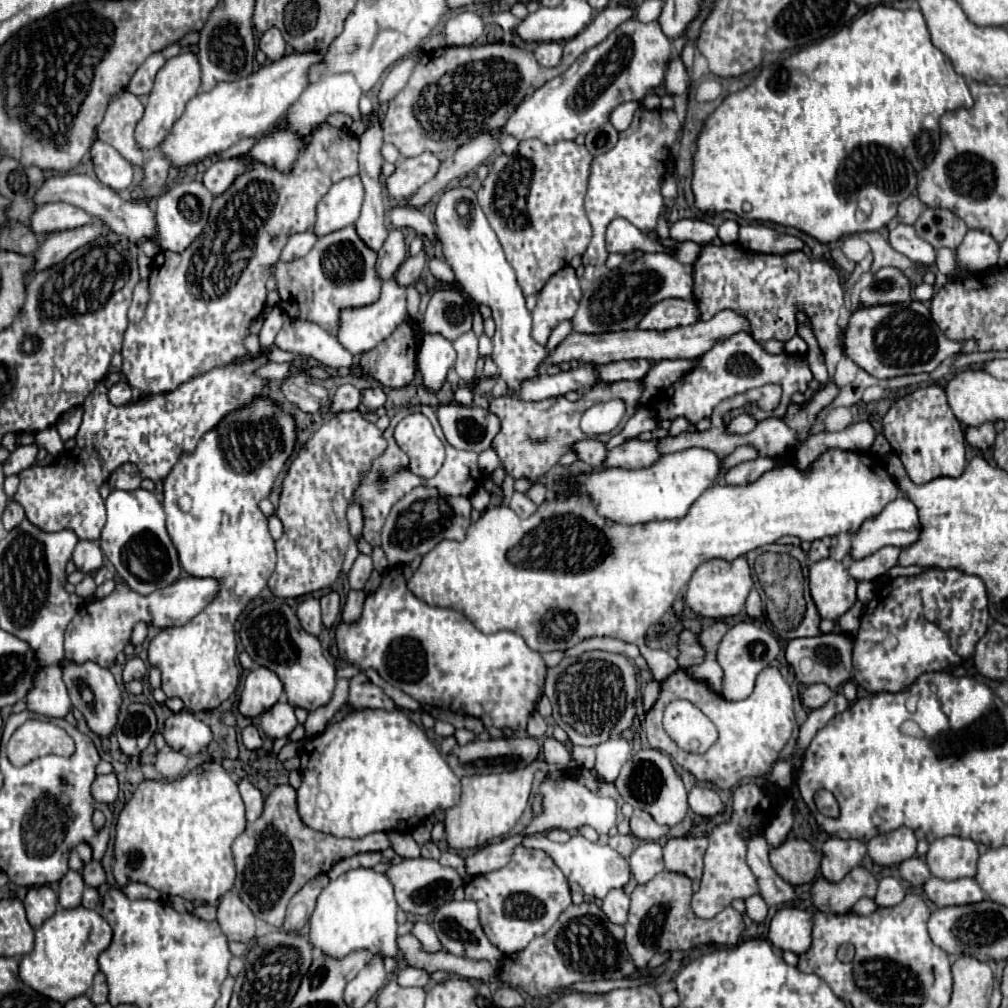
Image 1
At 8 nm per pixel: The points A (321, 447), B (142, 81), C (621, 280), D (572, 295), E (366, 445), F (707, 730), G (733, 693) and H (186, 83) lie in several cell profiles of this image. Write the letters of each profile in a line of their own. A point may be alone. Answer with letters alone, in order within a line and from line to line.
A E
B
C
D
F
G
H

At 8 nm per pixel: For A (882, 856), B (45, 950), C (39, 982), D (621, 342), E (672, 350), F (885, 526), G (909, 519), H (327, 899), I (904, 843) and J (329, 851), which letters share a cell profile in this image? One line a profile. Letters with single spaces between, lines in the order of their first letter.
A I
B C
D E
F G
H
J

